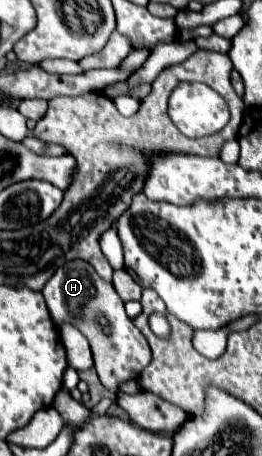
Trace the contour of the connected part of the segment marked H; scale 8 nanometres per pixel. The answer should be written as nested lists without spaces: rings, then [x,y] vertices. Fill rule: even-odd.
[[[76,259],[58,267],[42,293],[56,327],[62,327],[62,323],[74,323],[74,327],[86,335],[94,355],[94,369],[100,377],[100,383],[108,391],[118,393],[120,383],[136,379],[150,363],[150,347],[144,335],[126,315],[124,301],[118,297],[112,283],[106,283],[102,277],[98,277],[90,263]]]

